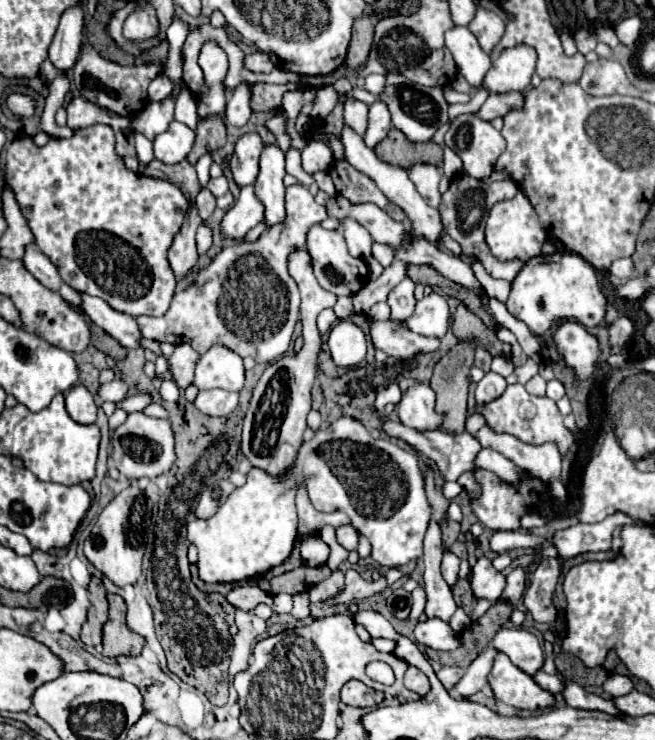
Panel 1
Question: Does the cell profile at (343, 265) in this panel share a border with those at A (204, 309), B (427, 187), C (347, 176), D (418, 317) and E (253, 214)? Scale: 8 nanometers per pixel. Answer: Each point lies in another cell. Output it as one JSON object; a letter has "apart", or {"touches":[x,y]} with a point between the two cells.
{"A":{"touches":[306,234]},"B":"apart","C":"apart","D":"apart","E":"apart"}

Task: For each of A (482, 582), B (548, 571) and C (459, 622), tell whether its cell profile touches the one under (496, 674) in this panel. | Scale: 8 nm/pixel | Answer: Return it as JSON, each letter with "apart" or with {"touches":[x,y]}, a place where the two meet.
{"A":"apart","B":"apart","C":"apart"}

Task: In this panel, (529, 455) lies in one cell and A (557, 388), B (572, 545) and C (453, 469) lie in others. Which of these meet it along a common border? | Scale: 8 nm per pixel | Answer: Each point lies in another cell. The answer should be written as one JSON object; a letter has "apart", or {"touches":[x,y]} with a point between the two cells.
{"A":"apart","B":"apart","C":{"touches":[478,441]}}

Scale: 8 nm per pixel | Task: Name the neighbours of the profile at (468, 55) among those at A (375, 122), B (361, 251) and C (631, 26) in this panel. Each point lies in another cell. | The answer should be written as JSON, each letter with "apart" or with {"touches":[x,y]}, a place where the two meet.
{"A":"apart","B":"apart","C":"apart"}

